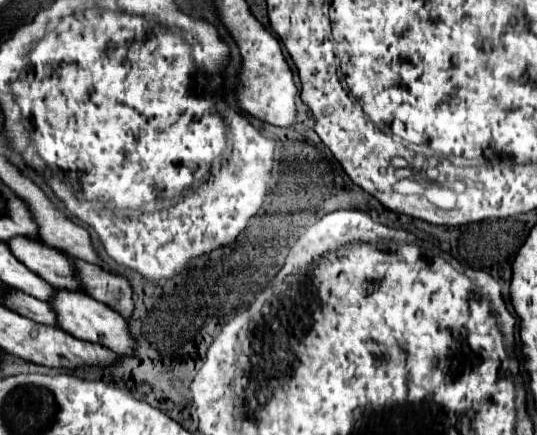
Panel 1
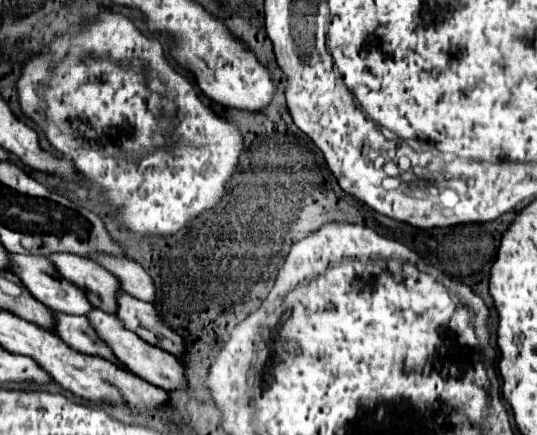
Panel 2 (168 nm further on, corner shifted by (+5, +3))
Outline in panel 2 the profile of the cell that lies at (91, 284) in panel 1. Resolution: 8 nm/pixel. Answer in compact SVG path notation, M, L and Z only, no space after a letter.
M119 291L117 293L117 315L129 331L137 333L147 343L165 349L175 357L183 353L183 339L177 333L173 333L165 323L159 321L151 303L139 301L127 295L125 291Z

